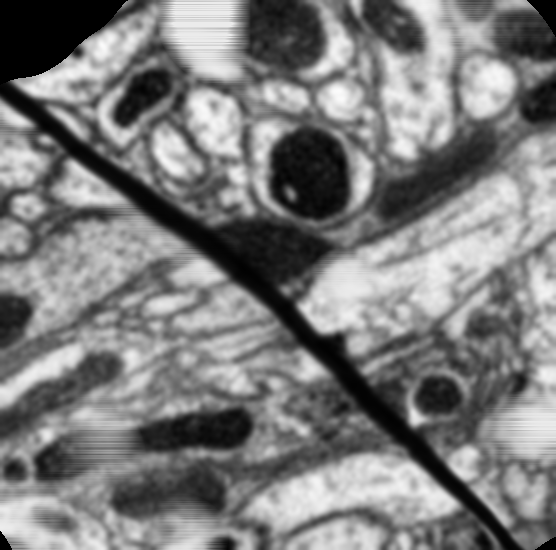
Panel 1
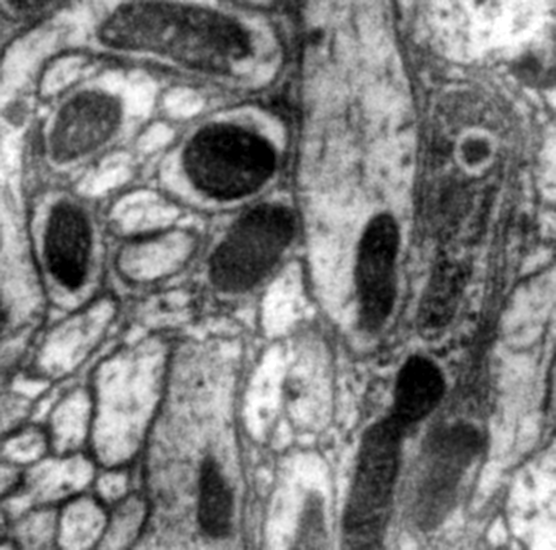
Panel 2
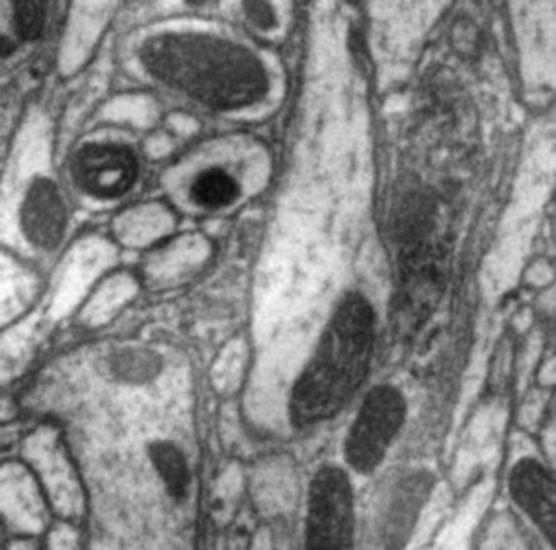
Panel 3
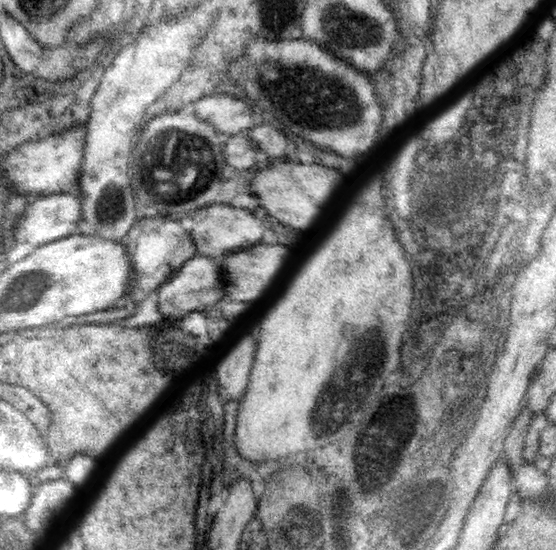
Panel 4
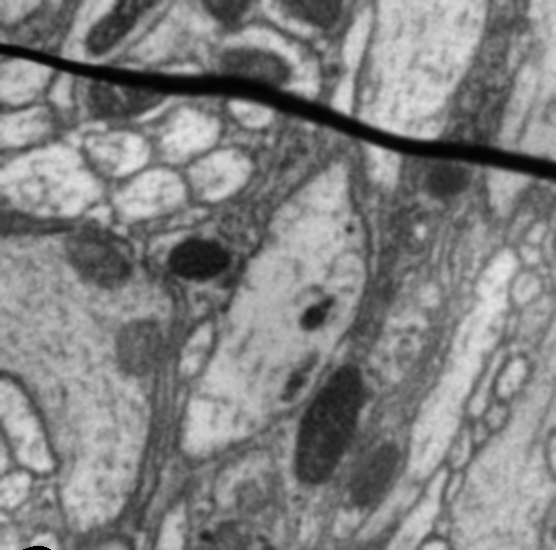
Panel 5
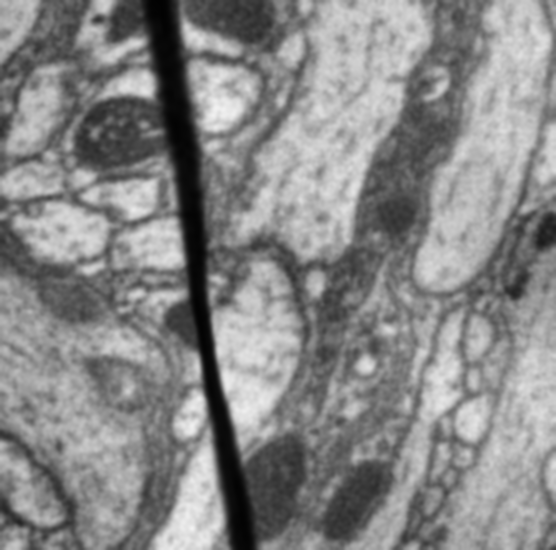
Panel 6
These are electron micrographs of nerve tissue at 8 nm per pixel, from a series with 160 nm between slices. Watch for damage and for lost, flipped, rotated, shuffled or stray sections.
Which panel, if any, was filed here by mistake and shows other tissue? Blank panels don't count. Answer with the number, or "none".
none

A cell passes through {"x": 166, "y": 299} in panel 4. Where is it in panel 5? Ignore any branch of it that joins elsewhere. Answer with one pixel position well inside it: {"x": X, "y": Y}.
{"x": 155, "y": 194}

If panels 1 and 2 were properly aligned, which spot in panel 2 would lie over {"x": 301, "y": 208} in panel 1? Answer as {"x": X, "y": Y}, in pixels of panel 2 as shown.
{"x": 246, "y": 186}

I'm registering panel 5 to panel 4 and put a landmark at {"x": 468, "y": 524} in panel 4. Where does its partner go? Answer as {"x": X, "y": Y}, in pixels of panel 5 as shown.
{"x": 423, "y": 489}

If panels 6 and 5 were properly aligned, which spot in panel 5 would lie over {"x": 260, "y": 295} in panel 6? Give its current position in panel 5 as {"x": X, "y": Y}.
{"x": 309, "y": 246}

